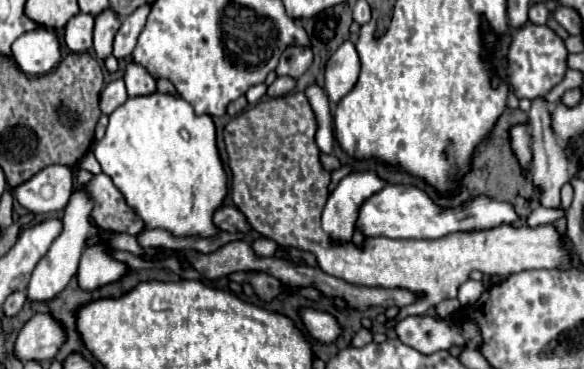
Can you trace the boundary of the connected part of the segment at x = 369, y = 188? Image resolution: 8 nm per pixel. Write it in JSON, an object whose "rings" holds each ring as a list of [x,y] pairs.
{"rings":[[[371,170],[353,172],[345,176],[337,188],[331,192],[323,210],[323,230],[339,242],[347,242],[353,236],[357,214],[365,200],[369,200],[377,190],[383,190],[387,182]]]}

